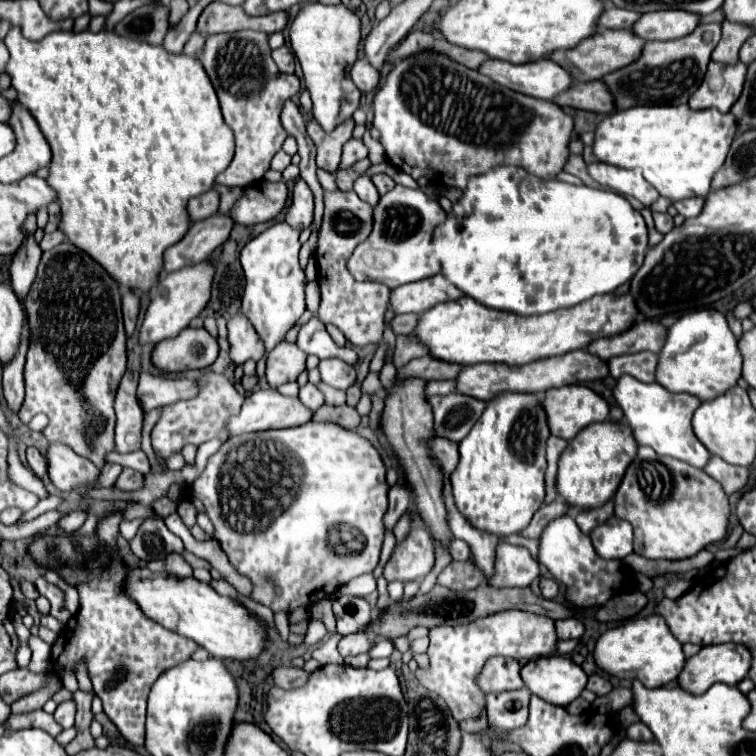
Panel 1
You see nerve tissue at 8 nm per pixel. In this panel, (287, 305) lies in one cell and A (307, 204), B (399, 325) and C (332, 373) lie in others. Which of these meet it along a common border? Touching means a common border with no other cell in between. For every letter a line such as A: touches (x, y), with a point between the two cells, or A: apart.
A: touches (291, 226)
B: apart
C: apart

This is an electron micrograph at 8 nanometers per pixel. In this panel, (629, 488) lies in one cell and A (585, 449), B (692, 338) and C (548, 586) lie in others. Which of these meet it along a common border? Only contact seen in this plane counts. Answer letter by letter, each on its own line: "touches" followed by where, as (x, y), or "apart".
A: touches (625, 472)
B: apart
C: apart

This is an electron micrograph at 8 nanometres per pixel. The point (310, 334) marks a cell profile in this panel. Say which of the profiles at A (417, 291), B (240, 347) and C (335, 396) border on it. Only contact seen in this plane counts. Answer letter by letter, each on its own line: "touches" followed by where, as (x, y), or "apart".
A: apart
B: apart
C: apart

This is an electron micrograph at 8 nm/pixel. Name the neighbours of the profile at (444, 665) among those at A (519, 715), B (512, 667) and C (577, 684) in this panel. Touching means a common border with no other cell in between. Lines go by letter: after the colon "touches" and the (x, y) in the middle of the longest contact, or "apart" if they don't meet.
A: touches (485, 700)
B: touches (485, 664)
C: touches (543, 656)

